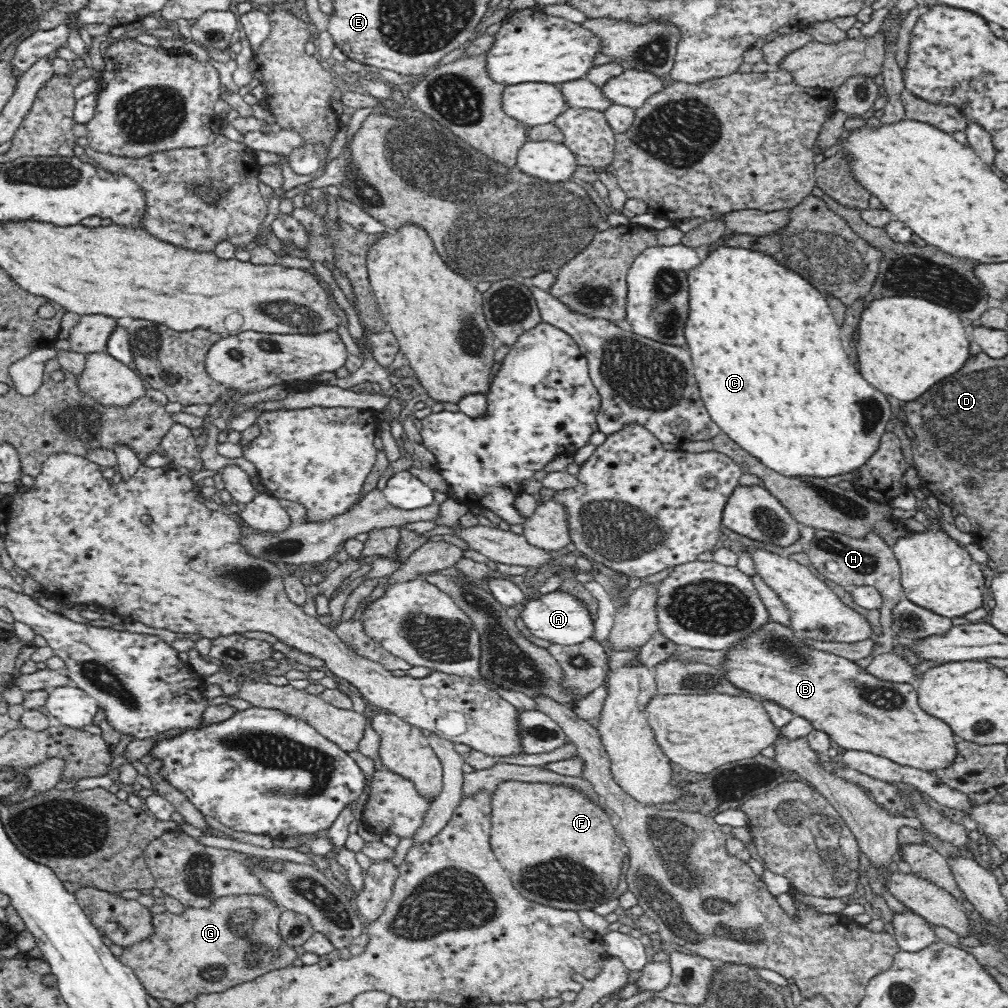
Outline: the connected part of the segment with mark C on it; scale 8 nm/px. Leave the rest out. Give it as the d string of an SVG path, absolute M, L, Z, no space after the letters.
M724 242L718 244L713 252L702 260L700 265L692 268L688 274L688 300L690 312L684 328L686 346L690 353L694 376L701 392L701 399L711 416L711 419L725 432L736 444L744 448L771 470L786 476L840 476L854 472L861 468L871 454L876 452L882 435L886 432L886 425L891 418L890 402L888 398L870 386L858 368L852 364L850 356L846 354L842 340L840 340L840 326L832 316L832 310L826 303L826 296L813 284L810 284L802 275L788 269L778 260L762 251L749 250L748 248L734 248L726 246Z

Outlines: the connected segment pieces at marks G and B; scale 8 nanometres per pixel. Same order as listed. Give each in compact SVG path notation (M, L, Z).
M230 894L210 902L210 906L185 906L180 914L165 910L152 914L154 932L130 946L124 946L119 958L133 969L146 992L154 998L164 998L181 1005L194 1001L200 994L219 993L258 976L292 965L301 958L301 950L285 943L279 931L279 916L283 909L272 898L263 894Z
M768 621L768 624L765 624L762 628L759 628L756 632L754 632L754 634L746 637L740 644L730 648L729 653L727 654L727 661L722 665L718 665L718 667L726 670L730 683L732 683L732 685L736 685L738 689L750 692L750 695L758 694L758 696L762 696L764 700L772 701L792 711L792 714L802 716L804 719L812 723L813 728L816 728L818 731L824 731L826 735L830 736L830 739L832 739L833 742L838 743L840 747L846 750L868 752L870 754L874 754L875 756L887 758L888 760L902 766L930 772L948 768L958 756L958 738L956 738L956 735L954 735L954 732L948 728L948 724L944 724L942 720L939 720L934 716L930 716L929 713L922 710L917 700L917 691L910 684L894 684L892 682L885 682L884 680L877 680L874 676L872 676L872 674L868 673L867 670L861 670L858 668L854 661L830 654L828 652L810 649L810 647L802 641L801 637L795 635L792 628L780 625L778 621Z

